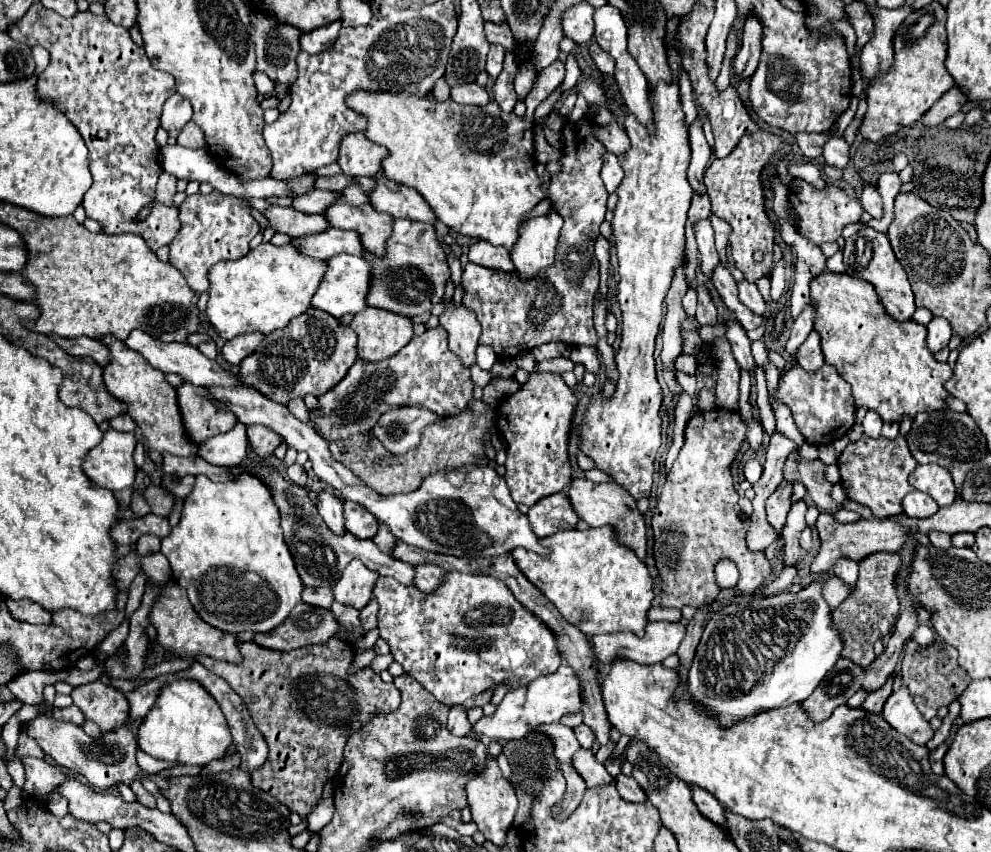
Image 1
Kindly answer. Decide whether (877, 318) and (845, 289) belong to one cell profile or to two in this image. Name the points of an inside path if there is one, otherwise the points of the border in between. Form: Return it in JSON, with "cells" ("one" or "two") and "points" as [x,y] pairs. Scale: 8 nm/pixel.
{"cells":"one","points":[[868,296]]}

